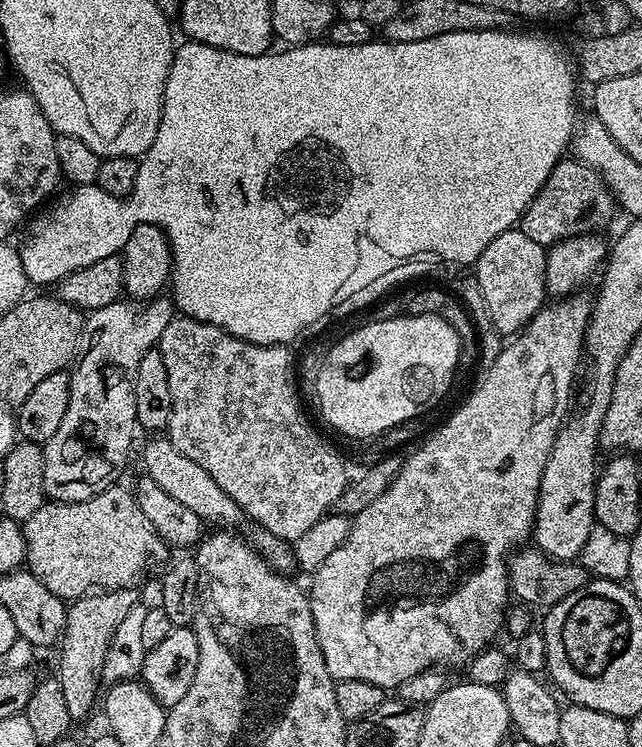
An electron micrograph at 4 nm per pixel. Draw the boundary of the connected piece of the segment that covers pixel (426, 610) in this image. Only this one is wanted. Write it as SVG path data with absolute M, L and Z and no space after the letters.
M573 294L563 298L553 299L551 302L545 303L538 314L534 314L534 318L519 332L519 334L507 341L508 344L496 357L492 360L492 365L485 370L480 376L480 381L472 388L472 393L464 400L464 405L425 442L421 448L416 448L407 457L403 457L398 474L394 478L394 482L390 482L390 486L382 493L378 494L378 498L374 498L374 502L370 502L370 506L366 506L366 510L362 510L358 515L351 517L348 526L348 537L344 544L340 544L334 554L330 554L330 558L326 558L326 562L322 562L314 570L316 576L312 580L312 588L310 587L310 599L312 602L312 617L314 618L314 630L318 638L318 646L322 650L322 658L326 662L326 670L332 675L332 679L349 680L350 678L359 678L361 682L374 682L374 686L385 690L394 690L402 682L406 682L406 678L414 678L414 674L418 674L427 668L435 668L437 666L445 666L444 664L460 664L467 665L472 657L483 652L485 648L493 643L492 639L496 636L496 631L500 628L500 623L504 620L504 607L510 601L510 593L508 590L508 557L513 551L519 549L531 537L532 526L536 523L536 503L538 502L538 490L540 489L540 479L542 478L542 470L546 470L546 462L548 455L552 449L552 444L556 441L556 435L560 432L560 425L566 419L566 413L569 411L568 399L572 396L572 383L576 380L576 367L581 367L582 353L584 352L584 335L588 329L588 319L592 317L593 301L584 297L584 294Z

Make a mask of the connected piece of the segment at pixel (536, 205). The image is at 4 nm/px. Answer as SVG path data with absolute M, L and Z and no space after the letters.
M561 158L550 170L550 178L538 190L538 194L526 206L520 215L518 230L526 234L526 238L534 238L534 242L551 246L568 236L587 233L589 230L604 230L612 211L618 205L612 199L612 192L590 166L586 166L575 158Z

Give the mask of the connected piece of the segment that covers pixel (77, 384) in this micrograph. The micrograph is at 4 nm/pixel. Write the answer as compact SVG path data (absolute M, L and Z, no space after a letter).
M160 294L154 300L143 302L117 302L110 306L91 309L84 316L84 329L80 335L80 346L76 350L76 359L70 365L70 406L66 406L66 415L62 417L62 423L58 425L58 431L54 438L50 438L44 445L44 494L49 501L57 500L58 502L86 502L86 498L94 498L98 494L105 492L107 488L113 487L120 476L120 471L124 468L124 463L128 460L128 451L132 448L132 435L138 432L136 422L136 407L134 406L134 386L138 378L138 362L147 352L153 351L159 345L162 338L162 330L170 326L174 318L174 304L167 295Z

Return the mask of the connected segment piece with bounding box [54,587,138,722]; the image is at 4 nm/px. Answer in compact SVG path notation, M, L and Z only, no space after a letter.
M135 587L100 590L73 600L67 605L66 626L58 645L60 669L55 669L54 675L60 681L73 722L86 719L91 714L92 707L95 704L97 707L98 697L102 692L106 650L110 650L110 638L114 638L114 630L118 630L122 618L126 618L126 614L130 614L130 610L138 603L136 591Z

